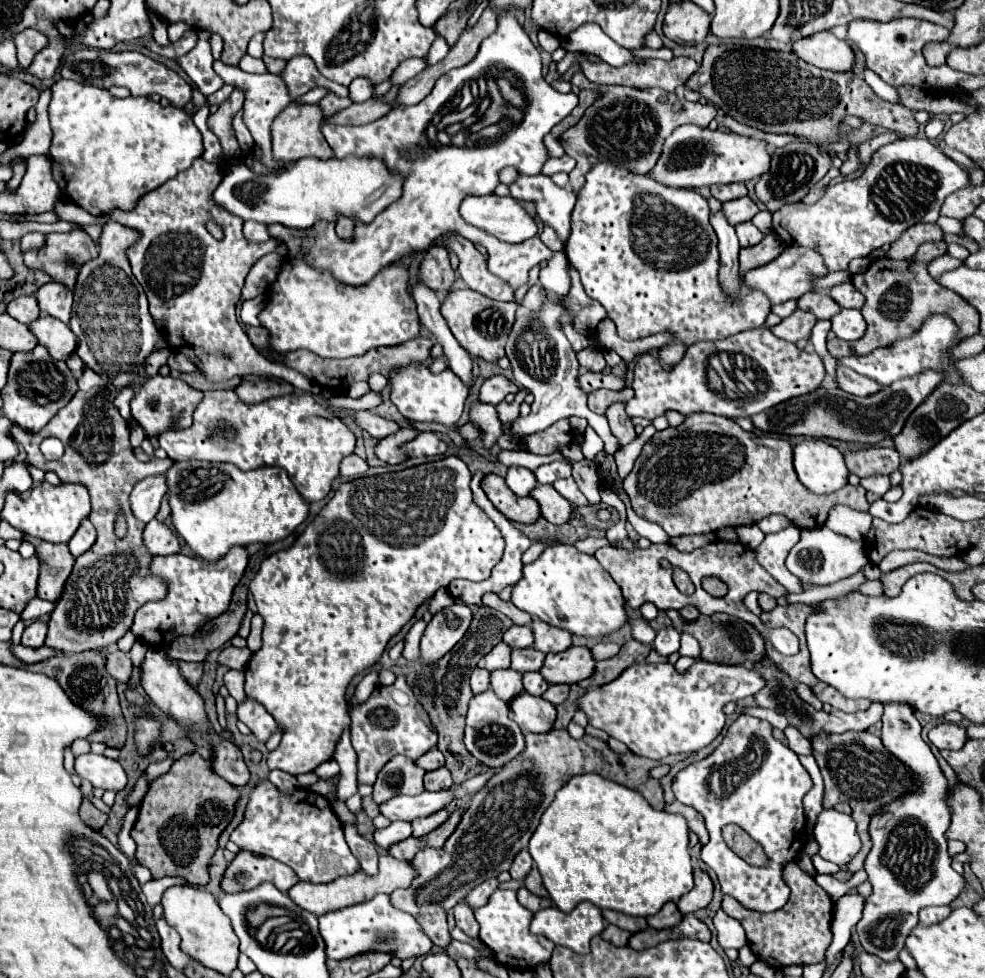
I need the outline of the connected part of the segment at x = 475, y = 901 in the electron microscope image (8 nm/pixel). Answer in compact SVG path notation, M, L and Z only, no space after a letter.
M495 878L495 880L485 880L483 884L479 884L477 888L473 888L473 890L467 894L465 902L467 902L471 908L481 908L481 906L487 904L487 900L489 900L491 894L497 890L497 886L499 886L499 880L497 880L497 878Z

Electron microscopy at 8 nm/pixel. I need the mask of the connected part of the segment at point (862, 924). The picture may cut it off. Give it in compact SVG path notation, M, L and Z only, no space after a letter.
M889 702L883 706L883 744L909 766L919 790L895 800L871 820L869 834L873 848L865 860L865 870L873 884L873 892L865 898L863 916L855 930L865 952L881 956L883 960L895 960L905 946L905 938L919 922L919 910L951 904L965 890L965 878L951 868L951 856L947 852L947 778L931 748L923 742L921 724L913 710L903 702Z

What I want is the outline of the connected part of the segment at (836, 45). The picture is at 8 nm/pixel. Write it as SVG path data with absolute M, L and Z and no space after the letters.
M817 32L805 40L793 42L793 52L801 60L831 72L849 72L855 66L853 48L831 32Z

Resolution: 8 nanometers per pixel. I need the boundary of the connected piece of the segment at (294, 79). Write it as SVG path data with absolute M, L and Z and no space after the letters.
M293 56L293 60L287 62L287 66L279 76L283 78L287 92L293 100L297 100L301 92L309 92L311 88L317 88L317 86L323 86L339 97L346 97L349 93L347 87L325 80L325 76L317 72L315 64L307 56Z

